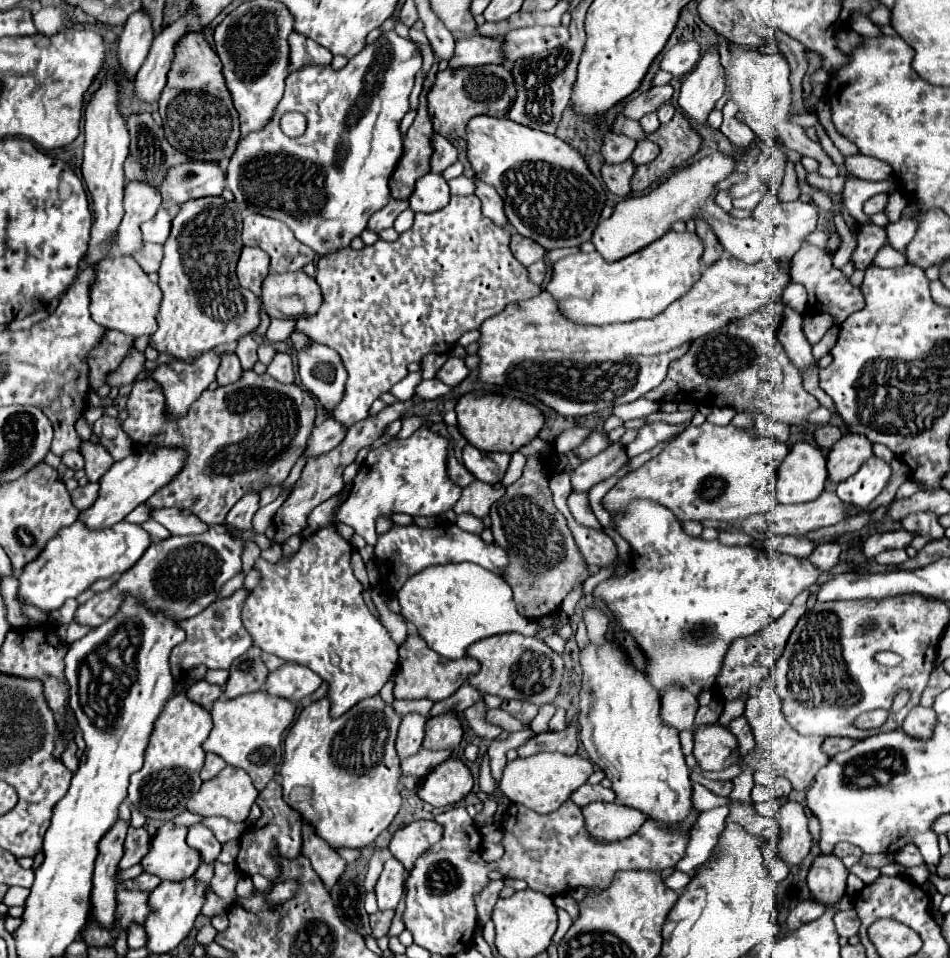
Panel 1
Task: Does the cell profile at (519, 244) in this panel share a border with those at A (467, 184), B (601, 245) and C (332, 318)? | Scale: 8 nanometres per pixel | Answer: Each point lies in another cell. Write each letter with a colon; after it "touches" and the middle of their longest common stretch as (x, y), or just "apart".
A: apart
B: apart
C: touches (512, 252)

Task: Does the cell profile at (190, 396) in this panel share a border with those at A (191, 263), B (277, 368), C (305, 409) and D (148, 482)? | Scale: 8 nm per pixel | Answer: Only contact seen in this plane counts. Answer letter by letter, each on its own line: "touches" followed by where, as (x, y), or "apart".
A: touches (194, 360)
B: apart
C: touches (165, 400)
D: apart

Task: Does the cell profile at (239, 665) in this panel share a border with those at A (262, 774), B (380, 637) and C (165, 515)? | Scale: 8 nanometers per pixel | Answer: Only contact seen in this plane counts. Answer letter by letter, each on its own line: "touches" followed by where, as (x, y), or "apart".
A: touches (243, 695)
B: touches (258, 647)
C: apart

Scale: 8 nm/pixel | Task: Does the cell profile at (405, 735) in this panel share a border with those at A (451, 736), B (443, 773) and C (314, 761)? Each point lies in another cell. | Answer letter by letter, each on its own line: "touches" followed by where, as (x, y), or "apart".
A: touches (424, 732)
B: apart
C: touches (395, 740)

